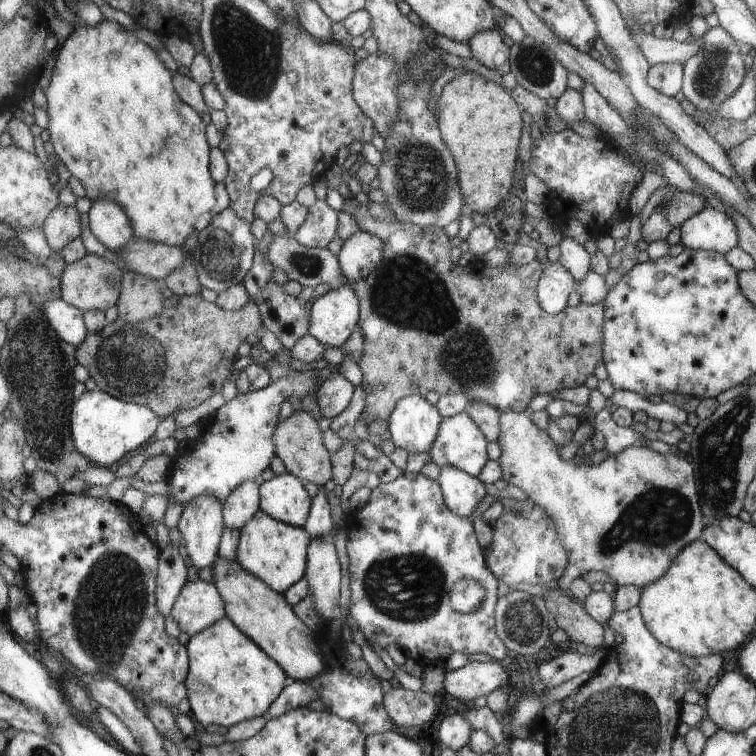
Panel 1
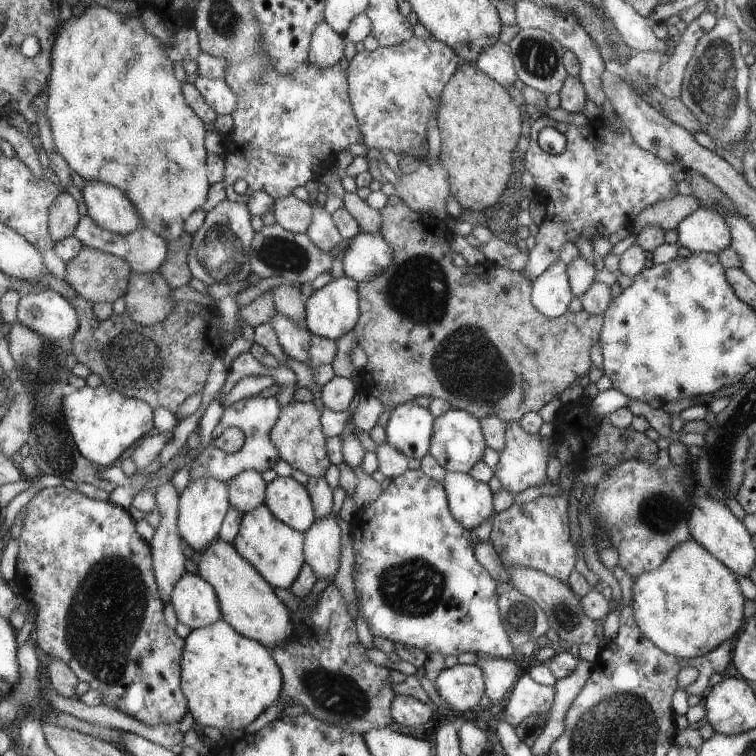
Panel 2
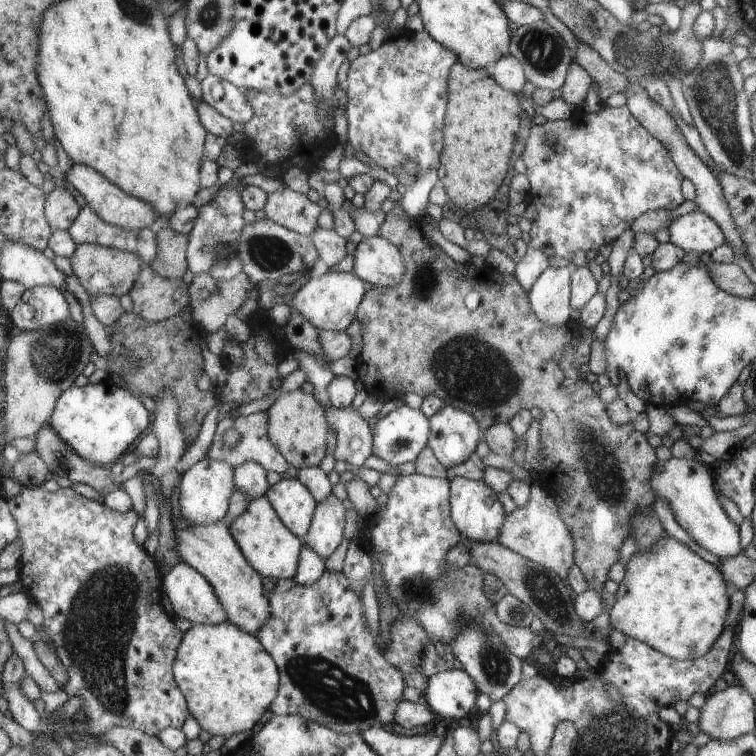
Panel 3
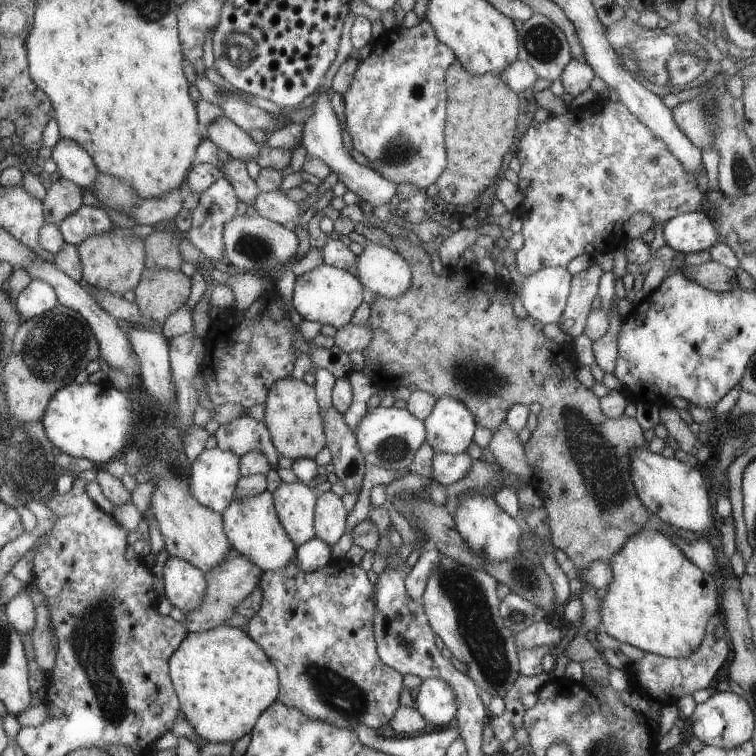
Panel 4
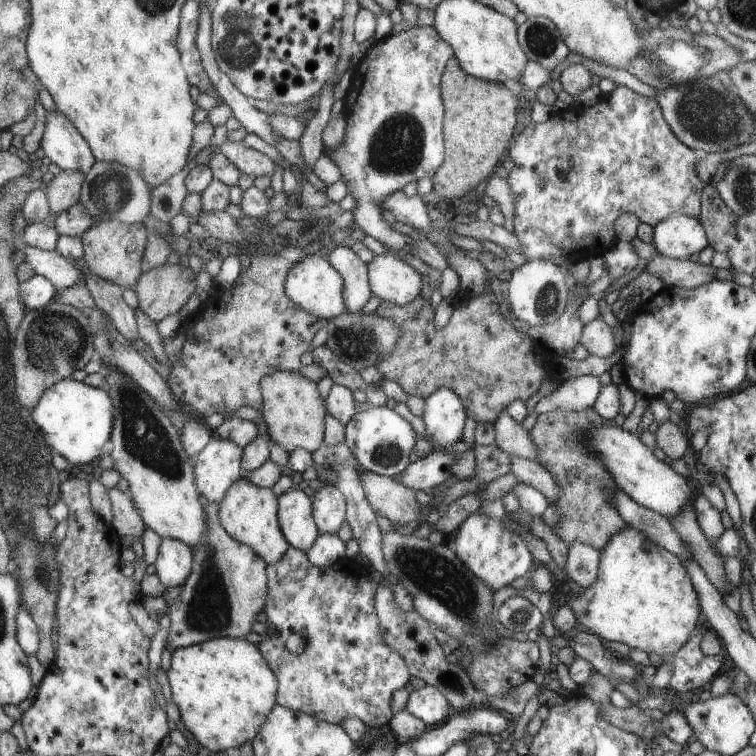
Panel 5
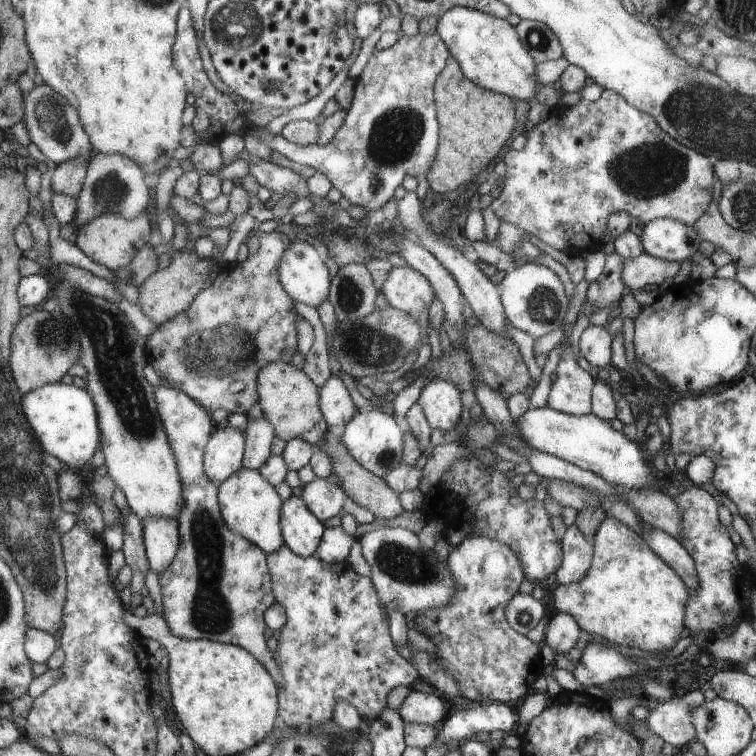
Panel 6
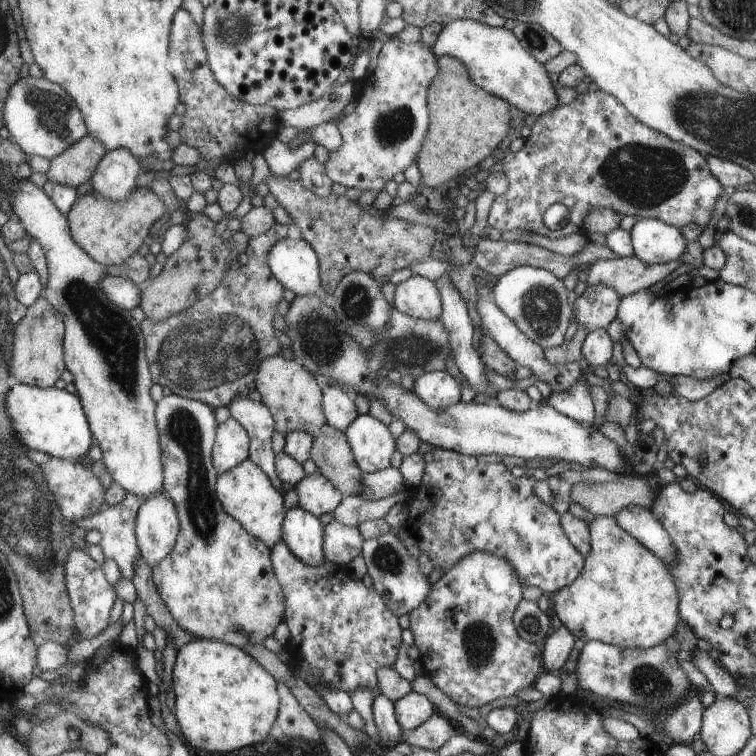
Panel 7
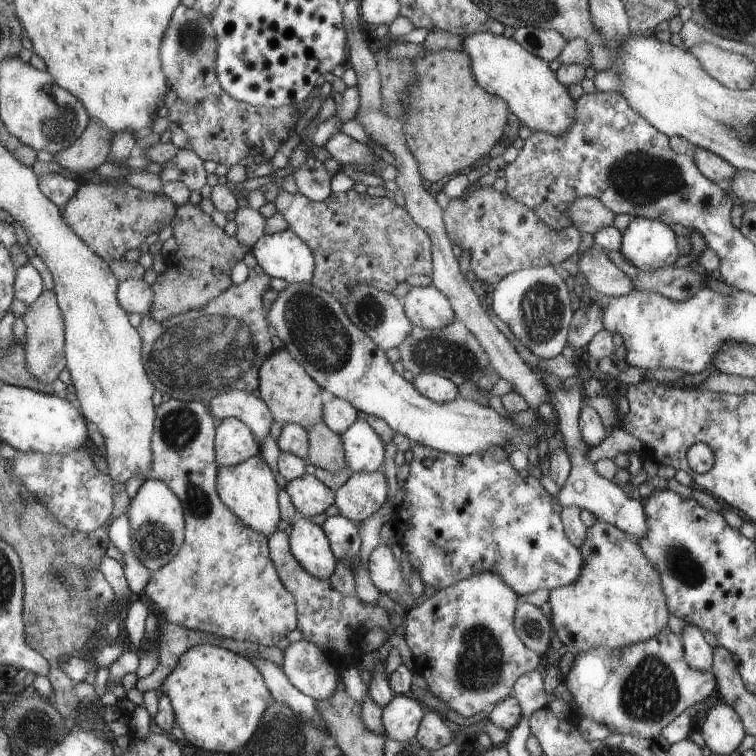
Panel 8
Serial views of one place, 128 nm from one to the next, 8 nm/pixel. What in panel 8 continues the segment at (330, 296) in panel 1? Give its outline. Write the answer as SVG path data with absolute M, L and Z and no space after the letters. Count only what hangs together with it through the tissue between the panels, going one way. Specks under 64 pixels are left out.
M290 229L261 236L249 252L271 278L282 279L289 284L310 282L313 278L313 250Z

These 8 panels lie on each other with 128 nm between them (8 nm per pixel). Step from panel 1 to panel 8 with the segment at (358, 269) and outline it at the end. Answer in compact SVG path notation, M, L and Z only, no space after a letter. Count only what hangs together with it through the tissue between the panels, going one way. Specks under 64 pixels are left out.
M433 284L425 287L411 286L402 300L403 312L415 326L432 330L455 321L450 302Z

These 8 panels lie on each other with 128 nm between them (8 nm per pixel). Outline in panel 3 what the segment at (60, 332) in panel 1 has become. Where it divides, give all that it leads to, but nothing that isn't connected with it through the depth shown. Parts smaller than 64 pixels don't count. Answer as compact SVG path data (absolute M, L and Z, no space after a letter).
M34 285L19 296L7 318L10 324L25 332L45 326L55 328L61 320L70 317L69 307L58 289L51 285Z

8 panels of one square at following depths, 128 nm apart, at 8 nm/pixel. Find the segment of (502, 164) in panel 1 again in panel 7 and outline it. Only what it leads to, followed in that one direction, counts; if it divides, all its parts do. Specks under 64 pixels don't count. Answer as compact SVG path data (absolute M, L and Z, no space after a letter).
M441 55L439 57L439 72L430 80L427 94L427 108L431 112L431 126L426 128L422 140L421 151L415 157L420 171L420 182L425 186L434 187L446 183L450 178L463 174L466 170L483 160L503 140L509 130L509 103L502 98L485 92L469 77L467 68L457 57Z

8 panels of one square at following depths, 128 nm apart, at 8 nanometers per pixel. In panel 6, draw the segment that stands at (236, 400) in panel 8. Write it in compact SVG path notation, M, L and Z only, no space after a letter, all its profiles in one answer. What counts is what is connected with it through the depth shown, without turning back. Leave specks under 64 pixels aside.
M263 416L246 420L245 452L242 456L242 466L245 469L258 469L270 457L269 446L274 436L273 425Z

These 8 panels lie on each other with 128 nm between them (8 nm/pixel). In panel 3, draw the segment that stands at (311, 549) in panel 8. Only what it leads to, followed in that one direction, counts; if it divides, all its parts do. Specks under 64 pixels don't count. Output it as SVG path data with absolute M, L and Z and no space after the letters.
M281 478L264 494L282 524L299 539L307 535L317 502L310 490L296 478Z

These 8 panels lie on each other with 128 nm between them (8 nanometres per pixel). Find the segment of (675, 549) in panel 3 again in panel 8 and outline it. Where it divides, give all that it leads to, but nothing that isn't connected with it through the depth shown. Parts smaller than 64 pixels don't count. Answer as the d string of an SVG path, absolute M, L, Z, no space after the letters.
M596 520L585 532L581 554L584 567L578 579L573 580L571 584L549 591L550 622L553 633L556 633L562 644L571 646L579 652L597 646L609 649L623 648L629 644L651 640L651 636L655 636L661 628L667 627L670 613L666 594L663 593L662 581L659 580L657 570L651 566L651 562L647 560L647 556L635 540L614 525Z

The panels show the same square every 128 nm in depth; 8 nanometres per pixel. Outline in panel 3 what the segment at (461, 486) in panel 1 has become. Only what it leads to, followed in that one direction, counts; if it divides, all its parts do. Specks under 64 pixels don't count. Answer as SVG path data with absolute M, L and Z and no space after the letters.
M453 476L450 484L450 518L454 526L464 539L479 543L495 543L499 536L499 528L502 528L506 512L499 504L497 494L493 493L482 480Z

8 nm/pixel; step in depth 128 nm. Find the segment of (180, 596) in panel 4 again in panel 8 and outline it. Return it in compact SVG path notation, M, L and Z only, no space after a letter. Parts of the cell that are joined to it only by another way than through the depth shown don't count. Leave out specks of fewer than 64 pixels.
M157 477L145 480L137 488L128 506L127 518L129 518L129 530L131 530L131 547L147 571L153 572L166 564L167 560L171 560L175 552L179 550L183 542L185 511L174 492L171 492L171 489Z

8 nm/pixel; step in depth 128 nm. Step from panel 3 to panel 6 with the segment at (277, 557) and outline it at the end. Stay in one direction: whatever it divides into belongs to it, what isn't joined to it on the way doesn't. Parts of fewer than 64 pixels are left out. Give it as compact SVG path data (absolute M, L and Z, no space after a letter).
M241 466L217 487L222 519L232 531L251 541L251 544L257 545L267 554L283 546L282 534L279 534L281 498L257 469L245 469Z

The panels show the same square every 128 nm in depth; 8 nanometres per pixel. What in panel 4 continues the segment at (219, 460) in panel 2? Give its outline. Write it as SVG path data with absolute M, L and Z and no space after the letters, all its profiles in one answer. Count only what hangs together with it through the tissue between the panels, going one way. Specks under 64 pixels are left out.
M242 416L227 424L221 424L213 436L217 440L219 449L229 450L240 459L243 455L255 450L257 454L259 452L263 454L270 469L278 468L277 452L264 422Z

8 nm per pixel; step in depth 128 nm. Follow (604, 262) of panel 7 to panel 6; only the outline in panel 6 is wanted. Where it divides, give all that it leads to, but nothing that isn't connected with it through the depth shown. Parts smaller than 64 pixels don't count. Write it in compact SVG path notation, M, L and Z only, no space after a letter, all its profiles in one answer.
M643 252L633 258L623 259L620 277L626 291L640 295L649 284L657 284L662 288L671 284L679 266L677 261L664 261Z

